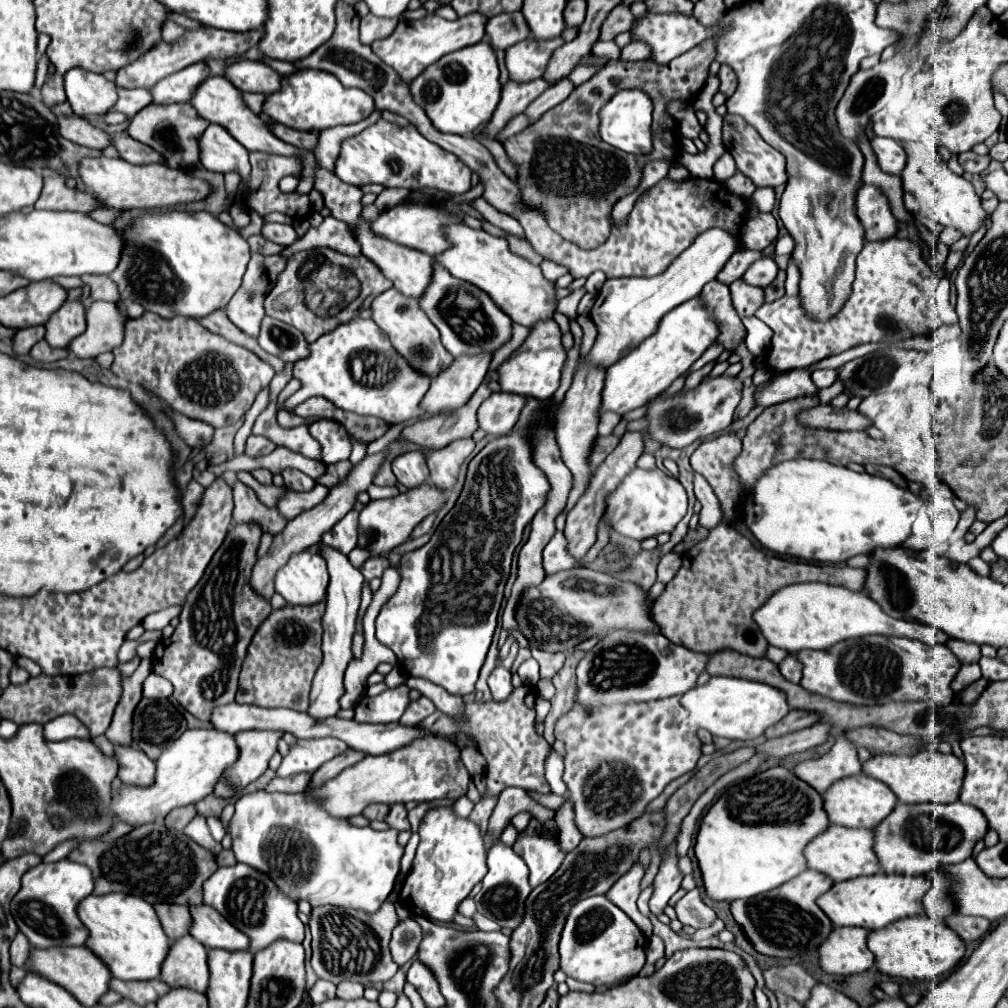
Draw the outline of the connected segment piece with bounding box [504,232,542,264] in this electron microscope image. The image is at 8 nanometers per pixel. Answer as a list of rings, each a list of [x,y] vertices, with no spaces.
[[[506,232],[506,236],[504,236],[504,238],[508,240],[508,246],[510,246],[510,250],[512,250],[514,254],[518,254],[518,256],[526,258],[526,260],[528,260],[528,262],[532,262],[532,264],[540,264],[540,262],[542,262],[542,256],[540,256],[540,254],[536,254],[536,252],[534,252],[534,248],[532,248],[524,238],[514,236],[514,234],[508,234],[508,232]]]

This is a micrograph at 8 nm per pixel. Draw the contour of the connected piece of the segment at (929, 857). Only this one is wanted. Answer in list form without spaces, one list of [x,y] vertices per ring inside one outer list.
[[[956,800],[950,804],[896,804],[894,810],[872,830],[874,850],[884,874],[928,874],[938,866],[958,864],[972,856],[972,848],[984,838],[988,824],[976,808]]]

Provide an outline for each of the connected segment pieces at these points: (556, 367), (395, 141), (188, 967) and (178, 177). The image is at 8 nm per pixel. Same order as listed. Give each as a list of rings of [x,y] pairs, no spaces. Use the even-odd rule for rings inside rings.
[[[554,320],[536,322],[530,330],[530,336],[524,340],[524,344],[506,362],[502,362],[496,368],[500,390],[520,394],[526,398],[532,396],[536,400],[548,400],[560,386],[560,372],[566,362],[566,352],[560,342],[560,336],[562,336],[560,328]]]
[[[378,120],[376,124],[368,126],[356,136],[350,136],[340,146],[340,156],[334,166],[334,174],[354,186],[362,184],[382,184],[390,188],[438,188],[448,194],[460,196],[472,188],[470,176],[472,170],[452,156],[450,152],[444,152],[434,142],[426,140],[414,126],[396,128],[396,124]]]
[[[190,934],[176,940],[160,970],[160,980],[170,988],[190,988],[196,992],[206,992],[208,988],[208,952]]]
[[[116,134],[112,138],[112,144],[118,148],[120,158],[98,156],[98,158],[84,158],[80,162],[80,178],[84,180],[86,190],[94,192],[98,200],[108,208],[116,208],[116,210],[172,208],[178,204],[200,202],[204,200],[204,196],[212,192],[206,180],[200,180],[182,168],[176,170],[164,166],[164,156],[160,156],[154,148],[148,148],[146,144],[132,140],[128,134]],[[138,164],[146,164],[146,166],[138,166]]]

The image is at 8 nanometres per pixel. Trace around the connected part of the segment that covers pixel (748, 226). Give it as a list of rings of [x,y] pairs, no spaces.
[[[758,212],[754,218],[748,218],[742,226],[742,246],[752,250],[764,250],[778,238],[778,226],[776,218],[772,214]]]

